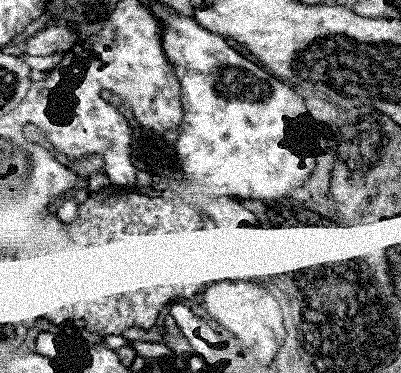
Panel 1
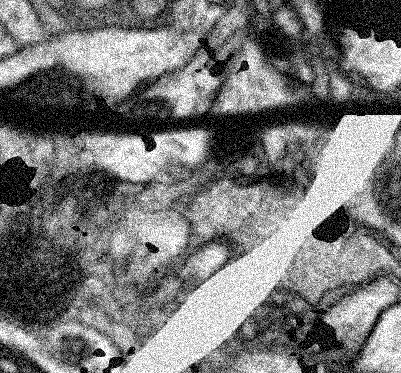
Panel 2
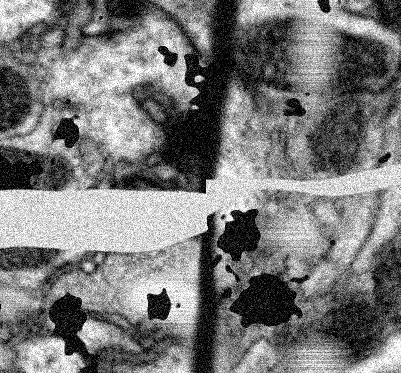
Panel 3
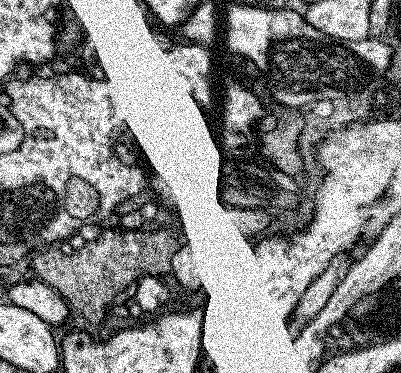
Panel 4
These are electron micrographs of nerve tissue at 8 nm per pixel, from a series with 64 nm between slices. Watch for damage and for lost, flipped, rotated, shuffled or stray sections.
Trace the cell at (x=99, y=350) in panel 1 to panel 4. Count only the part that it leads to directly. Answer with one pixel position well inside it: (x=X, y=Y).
(x=37, y=297)

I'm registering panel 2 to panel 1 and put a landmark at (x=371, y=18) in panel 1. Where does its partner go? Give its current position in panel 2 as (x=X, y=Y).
(x=4, y=58)

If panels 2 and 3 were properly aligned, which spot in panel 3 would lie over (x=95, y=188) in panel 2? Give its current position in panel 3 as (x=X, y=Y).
(x=264, y=244)

